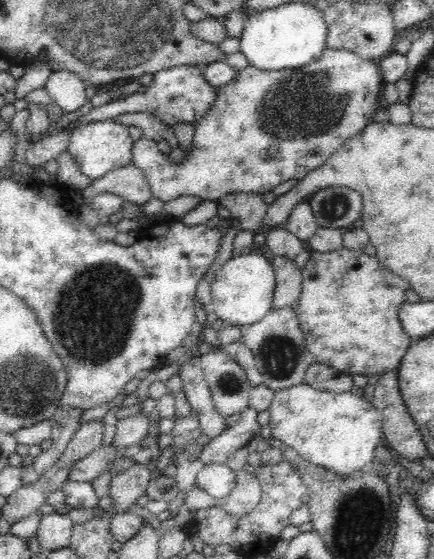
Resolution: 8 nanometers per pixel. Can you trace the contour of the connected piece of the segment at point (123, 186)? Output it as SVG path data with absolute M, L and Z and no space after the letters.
M132 162L110 170L78 193L83 194L84 200L88 202L95 194L103 192L117 194L123 200L135 205L143 205L152 199L151 188L145 173Z

